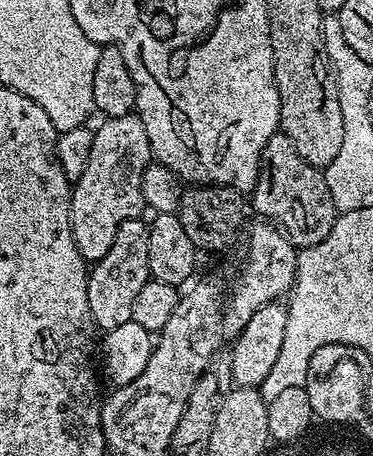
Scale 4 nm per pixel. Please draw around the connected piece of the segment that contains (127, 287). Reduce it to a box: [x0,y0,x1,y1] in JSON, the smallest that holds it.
[87,218,151,332]

